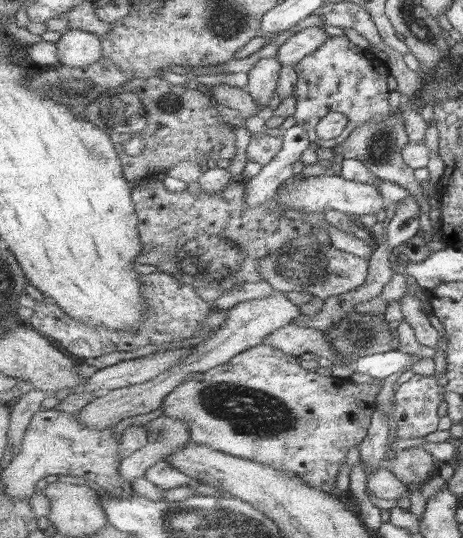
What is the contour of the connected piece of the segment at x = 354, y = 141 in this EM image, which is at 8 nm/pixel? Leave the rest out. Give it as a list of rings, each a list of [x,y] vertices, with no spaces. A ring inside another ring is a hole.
[[[397,108],[392,113],[388,113],[384,119],[380,119],[380,121],[364,123],[364,125],[358,127],[356,132],[352,133],[352,136],[348,137],[340,145],[338,158],[361,160],[375,177],[408,188],[418,198],[426,198],[422,185],[414,176],[414,169],[406,164],[403,158],[403,148],[410,141],[406,130],[406,123],[404,123],[404,113],[402,113],[402,109]]]

